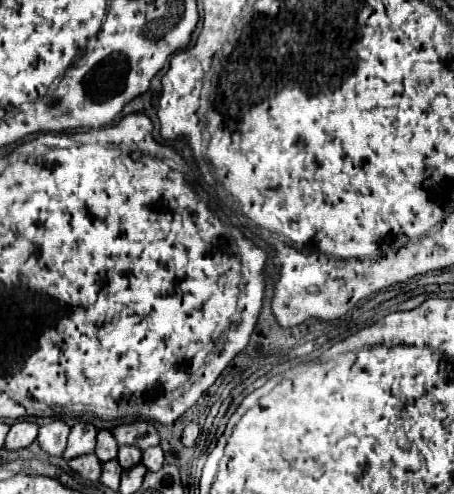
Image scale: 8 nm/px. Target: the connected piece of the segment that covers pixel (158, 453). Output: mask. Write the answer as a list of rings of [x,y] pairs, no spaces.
[[[153,446],[153,448],[143,450],[143,464],[149,470],[159,470],[163,466],[163,462],[165,462],[165,456],[163,456],[161,446]]]

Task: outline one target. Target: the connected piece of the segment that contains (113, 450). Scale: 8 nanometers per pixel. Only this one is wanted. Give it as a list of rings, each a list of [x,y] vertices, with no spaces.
[[[107,428],[99,430],[99,434],[97,434],[97,448],[95,448],[97,458],[99,458],[101,462],[113,460],[113,458],[117,456],[117,448],[119,448],[119,446],[117,446],[117,442],[113,440],[111,430],[107,430]]]

